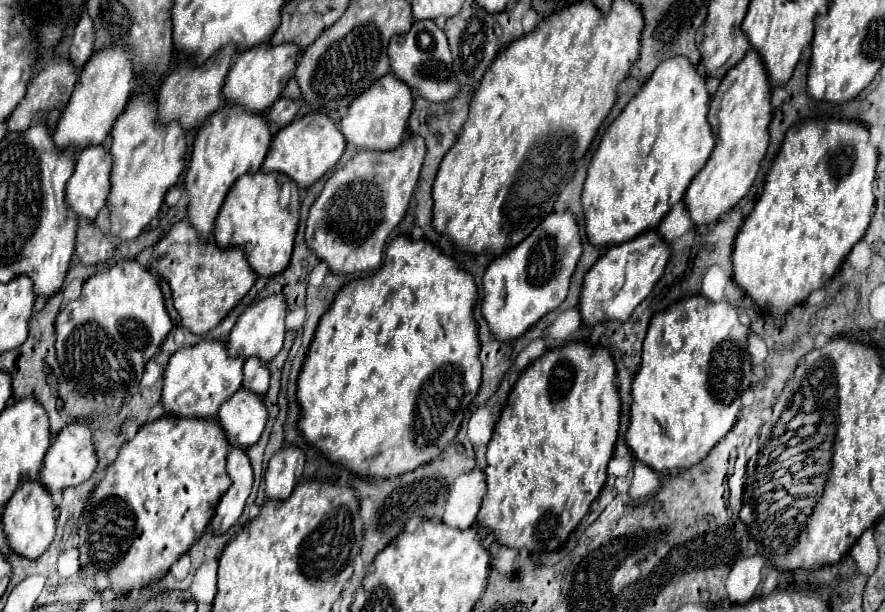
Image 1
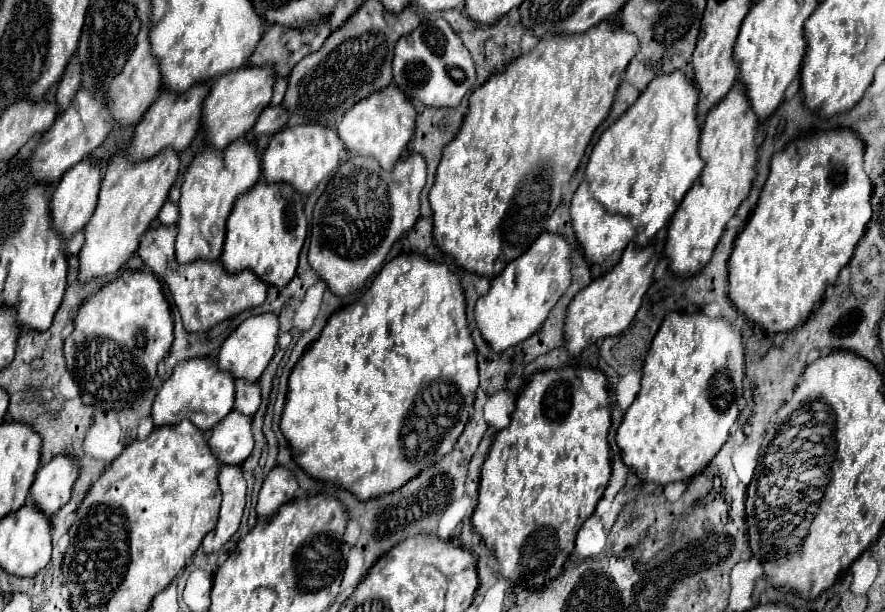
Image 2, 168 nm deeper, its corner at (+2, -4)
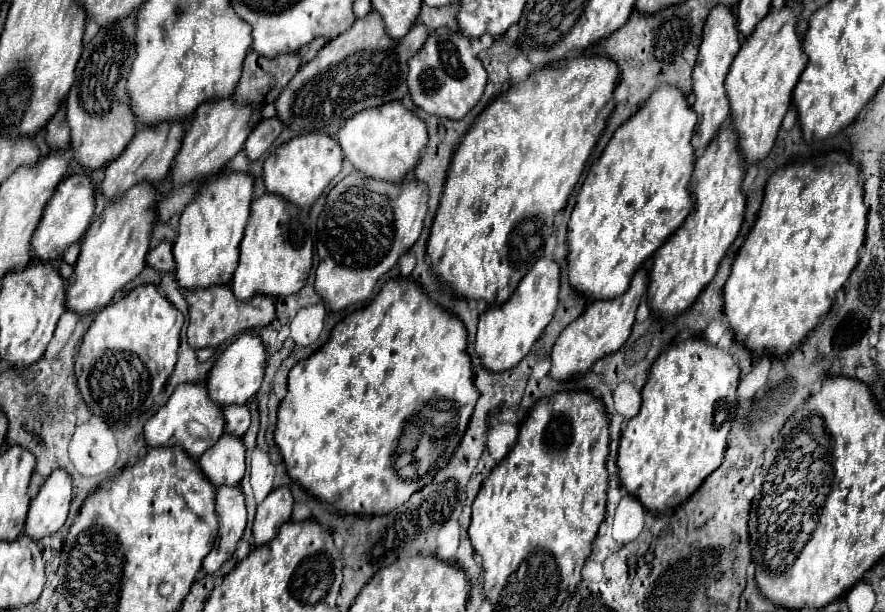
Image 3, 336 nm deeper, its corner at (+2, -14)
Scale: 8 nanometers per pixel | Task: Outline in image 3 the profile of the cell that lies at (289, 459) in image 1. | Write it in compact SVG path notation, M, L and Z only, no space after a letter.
M286 486L272 490L258 504L254 526L252 526L256 546L264 546L276 538L280 526L288 522L292 516L292 504L294 504L292 492Z

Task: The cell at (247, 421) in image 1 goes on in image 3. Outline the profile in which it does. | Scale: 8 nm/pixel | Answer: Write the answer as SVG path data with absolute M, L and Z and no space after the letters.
M224 434L202 458L198 460L202 474L210 480L212 486L238 486L244 476L244 454L240 438L230 438Z

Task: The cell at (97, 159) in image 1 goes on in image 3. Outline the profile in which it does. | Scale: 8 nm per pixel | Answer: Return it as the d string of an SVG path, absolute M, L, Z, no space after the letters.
M72 174L68 178L64 178L58 186L56 192L52 194L50 202L44 208L44 214L32 234L32 252L34 258L40 262L56 262L62 258L64 250L74 244L80 242L80 238L84 236L86 228L90 226L90 220L94 216L94 188L92 182L86 174Z

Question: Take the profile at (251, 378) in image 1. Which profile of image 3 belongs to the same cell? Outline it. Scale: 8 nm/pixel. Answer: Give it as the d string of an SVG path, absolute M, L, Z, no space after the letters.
M226 406L224 408L224 434L232 434L236 438L242 438L242 434L250 426L250 412L246 406Z

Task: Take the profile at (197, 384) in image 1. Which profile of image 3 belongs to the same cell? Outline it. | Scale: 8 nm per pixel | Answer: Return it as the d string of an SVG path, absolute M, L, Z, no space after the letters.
M180 384L170 400L146 422L144 440L148 446L182 446L198 460L222 436L222 406L214 406L206 398L206 388L200 384Z

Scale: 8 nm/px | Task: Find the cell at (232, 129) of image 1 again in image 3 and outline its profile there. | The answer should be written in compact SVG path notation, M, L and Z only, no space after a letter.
M246 172L210 178L200 194L180 214L178 238L174 242L176 282L182 290L198 290L214 284L230 284L238 266L238 246L250 216L254 178Z

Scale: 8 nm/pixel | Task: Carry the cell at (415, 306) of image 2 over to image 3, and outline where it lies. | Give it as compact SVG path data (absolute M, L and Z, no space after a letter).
M388 280L380 294L364 308L348 314L342 322L338 322L332 330L332 336L328 344L320 348L320 352L312 354L306 360L300 360L288 376L288 394L280 402L278 408L278 424L274 430L274 442L278 444L278 450L284 458L288 476L302 484L312 496L316 496L322 502L332 504L338 508L344 516L376 516L376 514L388 514L394 508L402 506L414 492L422 490L426 484L432 482L432 478L448 464L450 456L454 454L456 446L460 444L460 438L464 436L468 428L468 420L472 416L472 410L478 400L478 390L474 386L472 376L472 364L470 356L466 352L466 328L460 318L452 316L448 310L436 306L422 288L412 280Z

